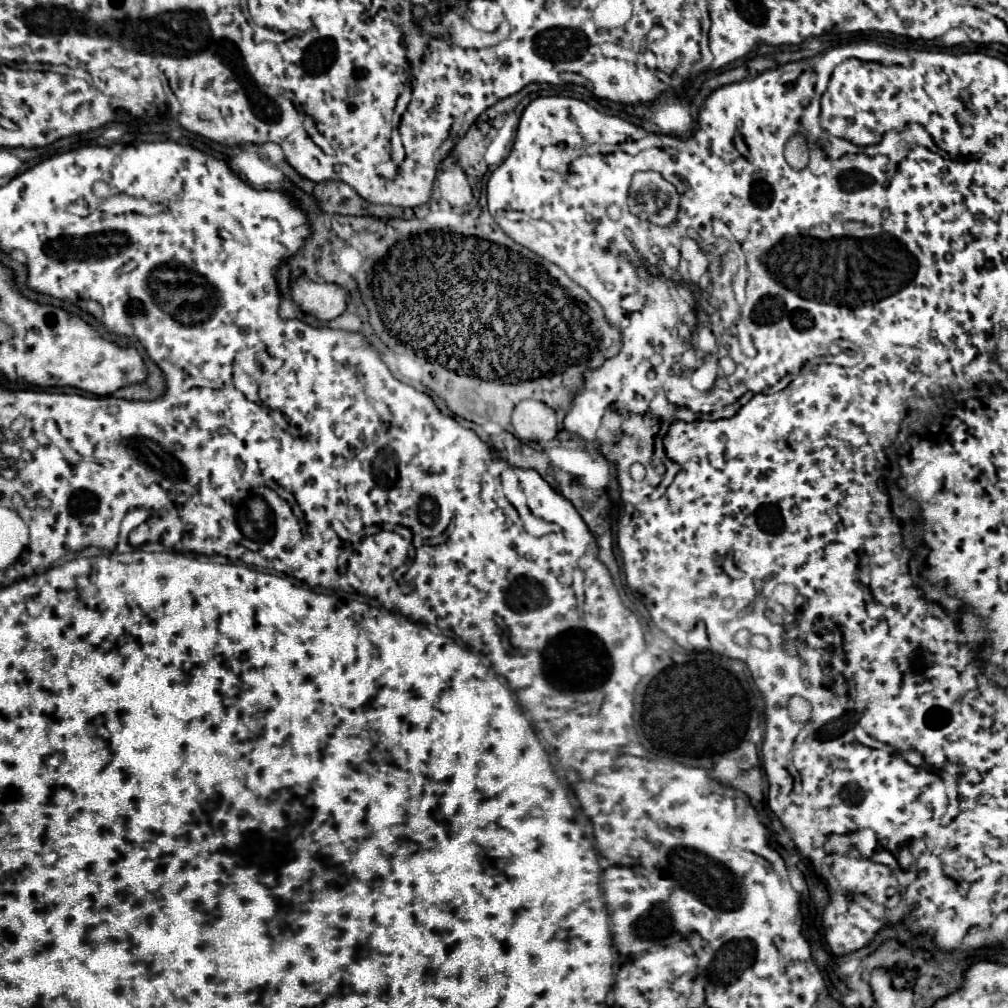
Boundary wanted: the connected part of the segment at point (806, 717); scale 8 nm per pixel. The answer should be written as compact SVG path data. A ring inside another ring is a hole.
M785 694L785 702L789 702L789 704L787 704L787 716L789 716L793 722L805 724L811 719L813 706L811 706L811 702L805 700L803 696ZM794 700L798 700L798 704L791 704Z

